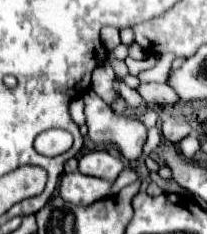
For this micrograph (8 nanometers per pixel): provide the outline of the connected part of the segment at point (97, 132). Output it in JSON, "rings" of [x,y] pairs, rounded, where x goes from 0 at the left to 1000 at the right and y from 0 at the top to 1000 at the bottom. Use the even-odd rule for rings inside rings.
{"rings":[[[444,385],[396,402],[415,444],[425,590],[464,624],[560,624],[609,684],[667,684],[705,607],[705,547],[667,513],[589,504]]]}

